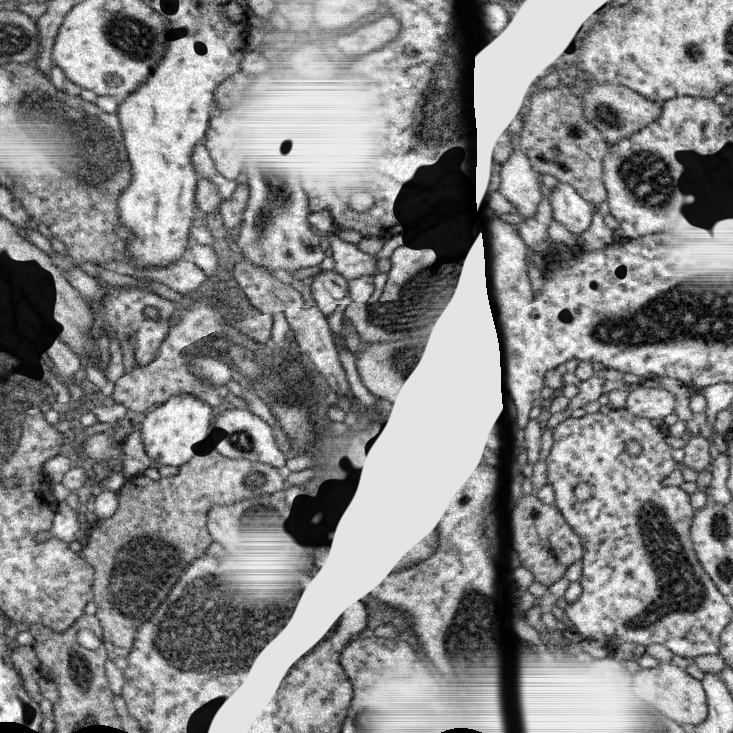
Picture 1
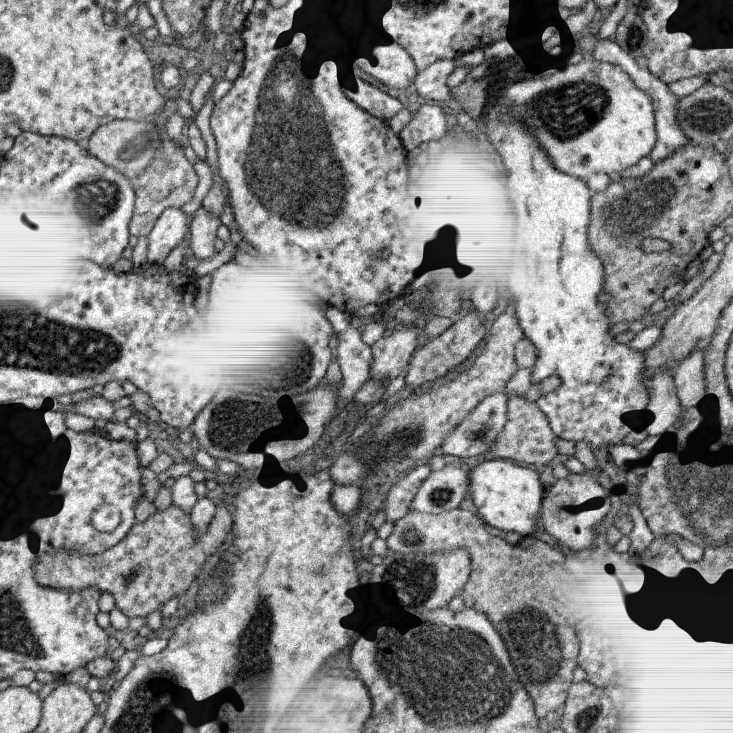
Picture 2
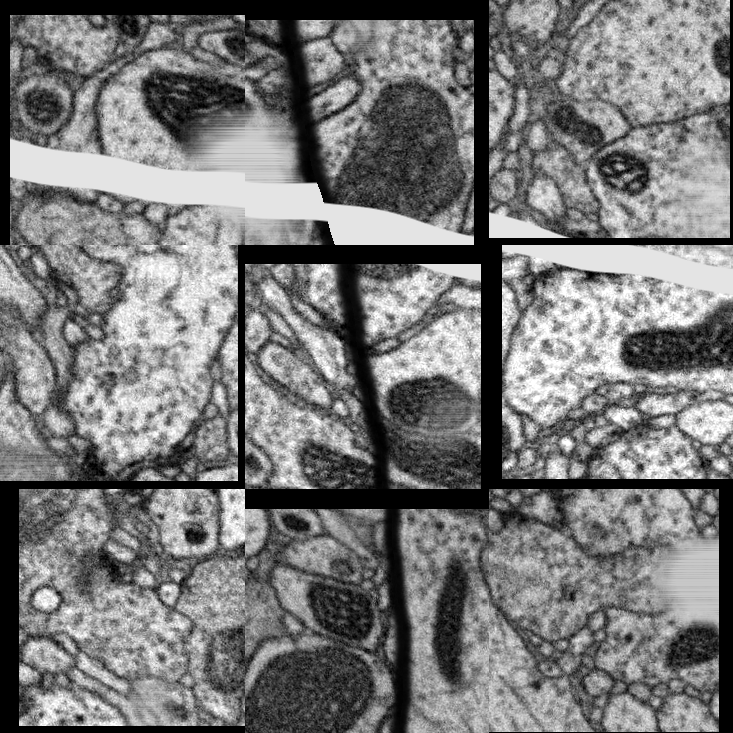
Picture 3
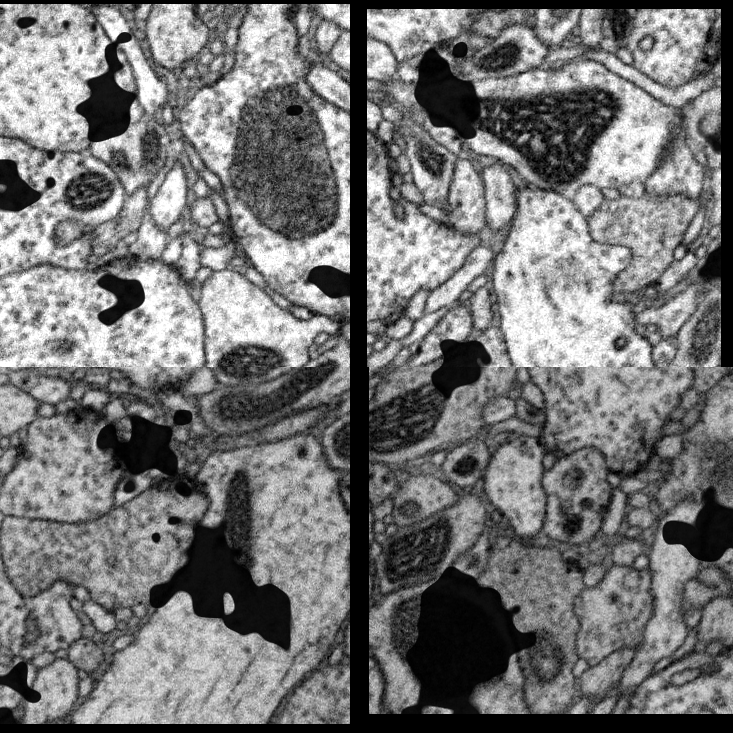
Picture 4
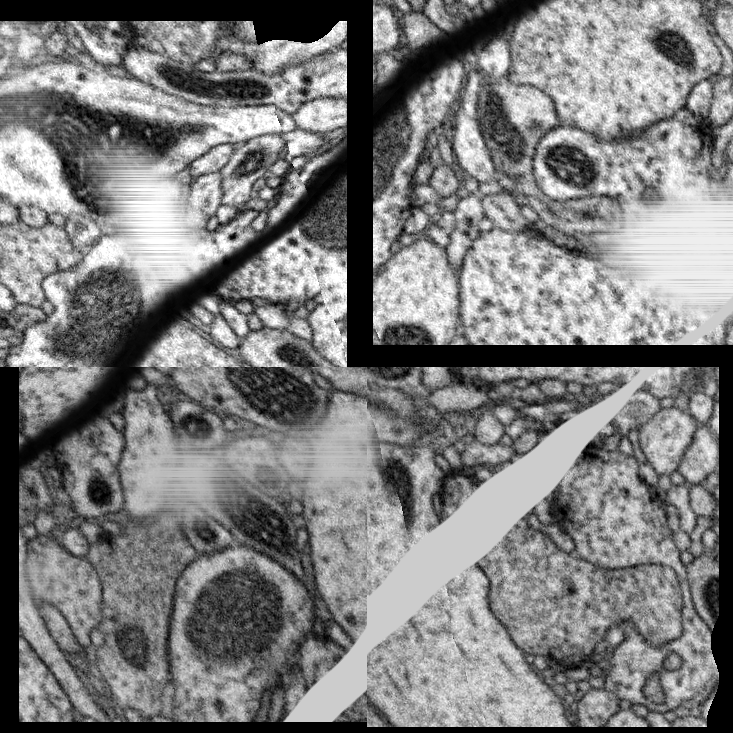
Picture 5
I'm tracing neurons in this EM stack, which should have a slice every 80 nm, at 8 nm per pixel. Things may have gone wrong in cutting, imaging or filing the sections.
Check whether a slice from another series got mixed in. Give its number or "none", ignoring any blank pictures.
none

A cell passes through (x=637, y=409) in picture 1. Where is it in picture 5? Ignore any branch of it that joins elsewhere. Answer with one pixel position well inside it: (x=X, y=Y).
(x=662, y=440)

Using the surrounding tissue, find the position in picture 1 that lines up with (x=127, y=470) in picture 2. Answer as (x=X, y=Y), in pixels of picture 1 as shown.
(x=567, y=445)

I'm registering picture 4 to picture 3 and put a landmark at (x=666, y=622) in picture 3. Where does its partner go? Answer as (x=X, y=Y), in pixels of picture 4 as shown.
(x=17, y=599)

